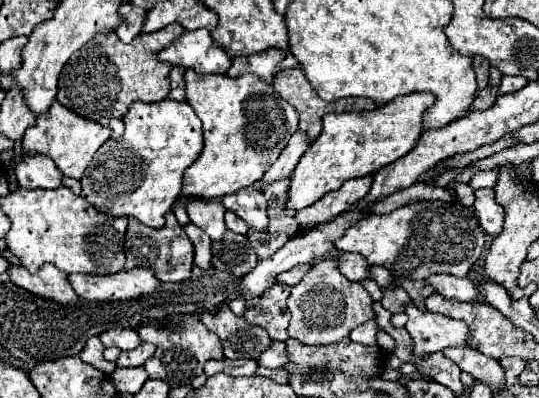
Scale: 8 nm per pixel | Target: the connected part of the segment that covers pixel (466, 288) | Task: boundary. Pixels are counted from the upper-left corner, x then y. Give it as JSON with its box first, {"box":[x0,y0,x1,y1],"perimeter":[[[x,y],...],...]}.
{"box":[427,273,477,301],"perimeter":[[[437,273],[427,279],[437,293],[441,293],[447,299],[459,299],[459,301],[473,301],[477,297],[477,287],[469,277],[455,277],[447,273]]]}

